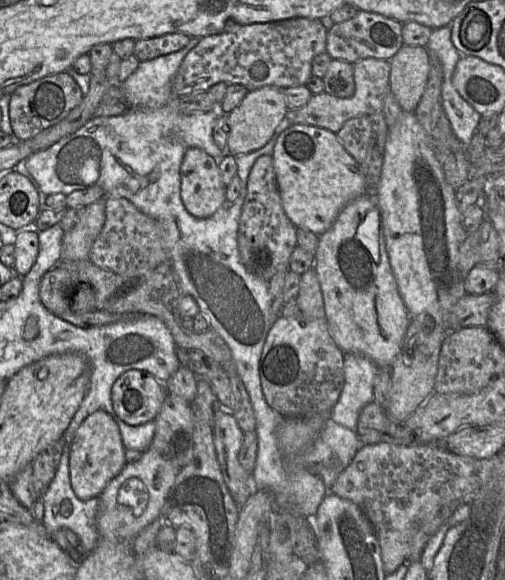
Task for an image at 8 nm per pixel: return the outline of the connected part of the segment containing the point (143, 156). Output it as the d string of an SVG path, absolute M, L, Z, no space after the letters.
M191 38L180 51L140 62L137 69L120 84L130 111L119 116L98 116L89 119L74 133L60 139L50 147L34 152L25 161L25 167L39 188L46 195L63 193L66 196L75 190L100 187L105 197L125 198L138 210L153 218L160 225L161 237L169 253L178 285L184 295L190 295L196 301L200 313L228 345L235 370L241 378L254 410L258 451L255 467L252 471L254 491L268 490L275 500L277 491L291 486L287 463L278 446L277 431L284 416L272 409L264 397L259 361L263 346L275 319L273 319L269 282L249 272L244 266L238 249L238 228L242 207L247 194L247 186L241 186L234 203L226 203L213 216L206 219L193 217L183 205L180 195L180 167L189 148L199 148L219 161L226 153L220 150L213 140L213 126L221 115L217 107L211 111L194 114L182 114L172 108L172 81L186 55L195 48L202 38Z

